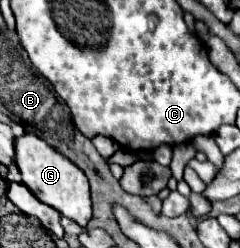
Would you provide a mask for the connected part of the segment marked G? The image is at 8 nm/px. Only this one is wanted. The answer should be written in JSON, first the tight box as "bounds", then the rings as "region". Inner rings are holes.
{"bounds":[16,133,92,227],"region":[[[24,133],[16,139],[16,165],[22,173],[22,183],[46,205],[58,209],[64,217],[76,221],[80,227],[86,227],[86,223],[92,217],[90,207],[90,187],[86,175],[70,163],[64,155],[60,155],[56,149],[52,149],[46,141],[36,137],[34,133]]]}

